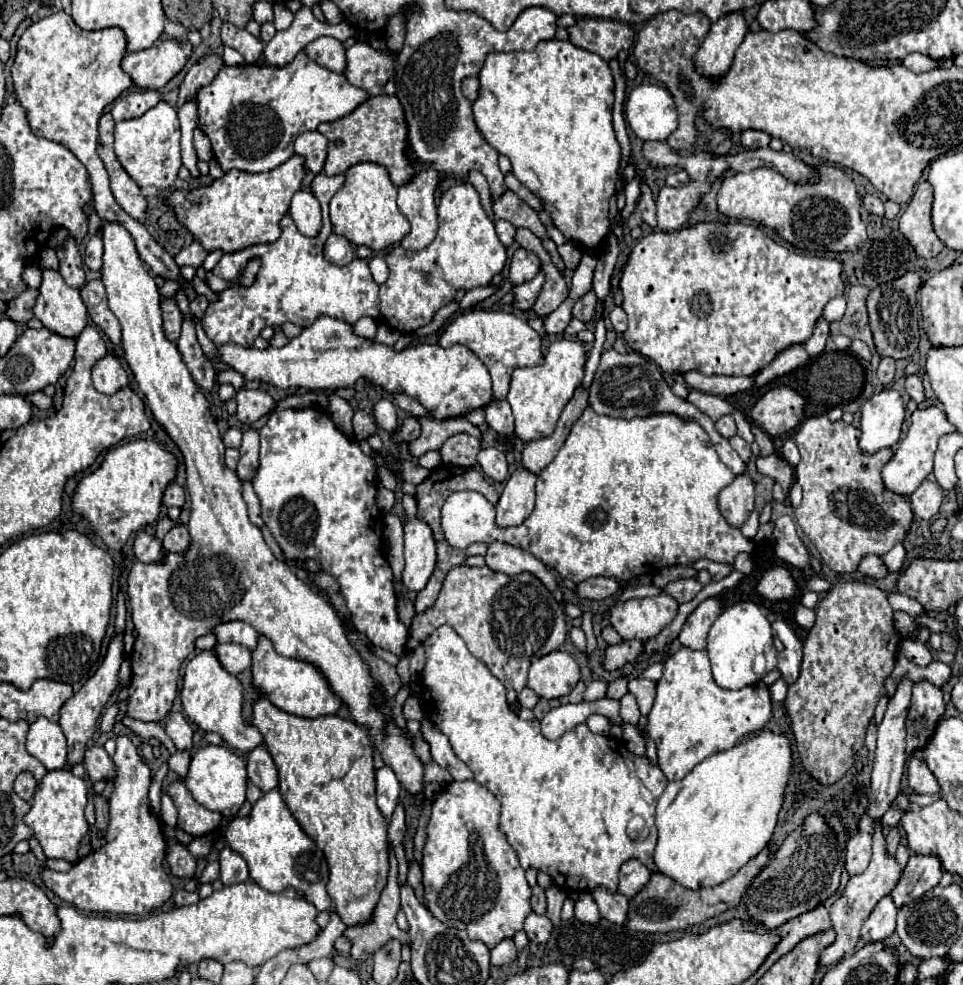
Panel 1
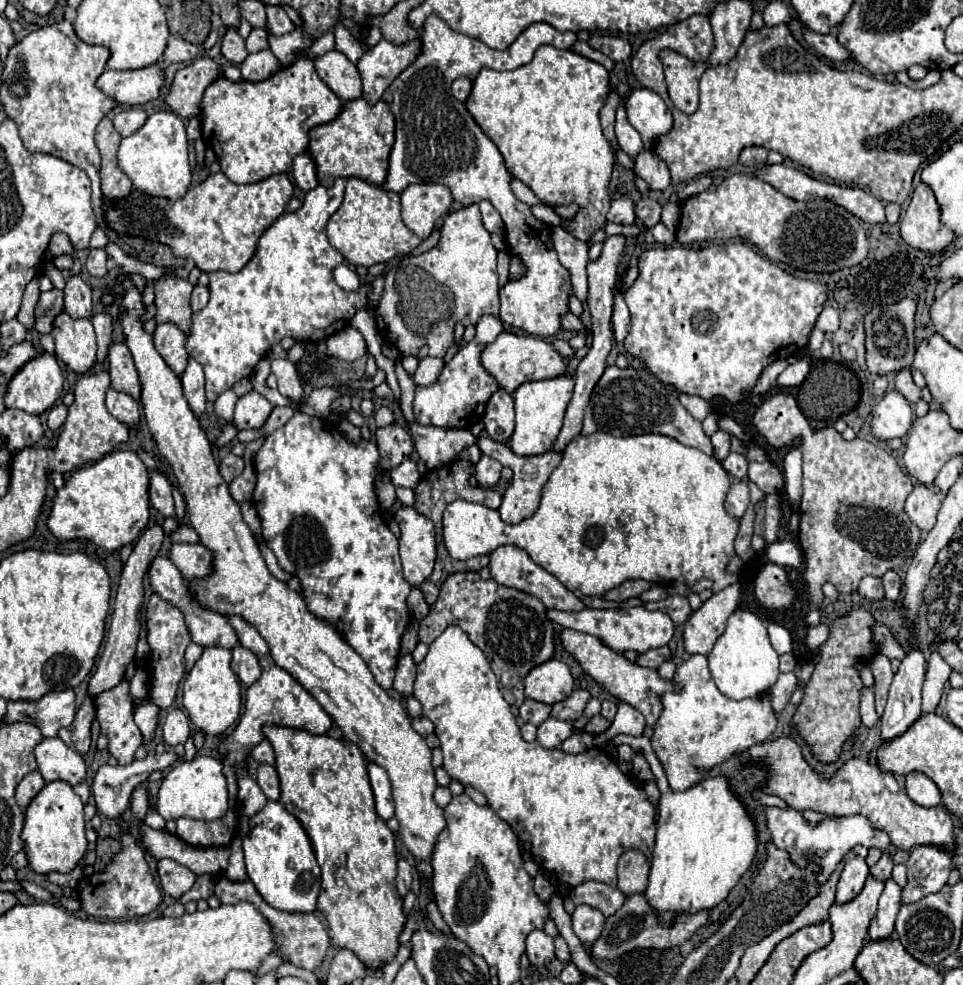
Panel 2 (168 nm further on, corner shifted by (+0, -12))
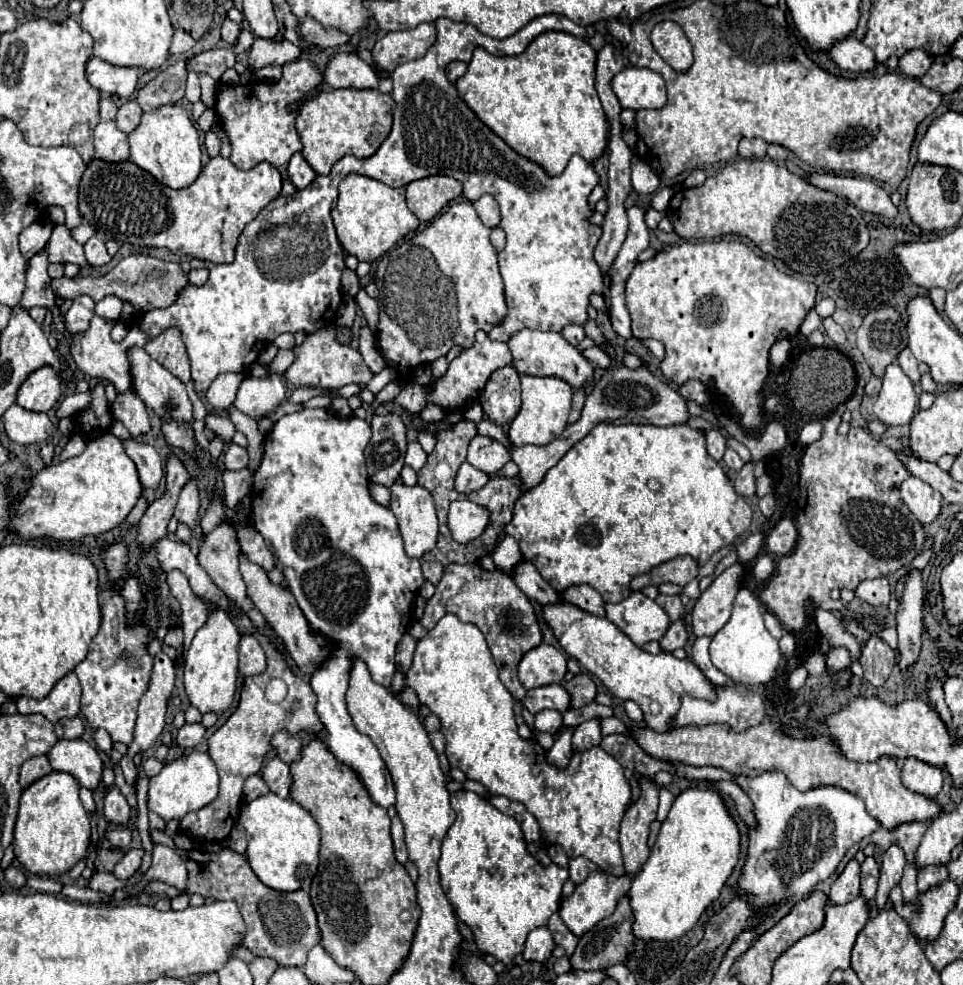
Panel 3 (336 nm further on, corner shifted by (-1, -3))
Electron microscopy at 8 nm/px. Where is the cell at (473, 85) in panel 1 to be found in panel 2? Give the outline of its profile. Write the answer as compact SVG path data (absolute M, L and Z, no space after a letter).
M456 78L452 82L452 96L460 102L466 102L466 98L470 96L470 90L472 90L472 82L468 78Z

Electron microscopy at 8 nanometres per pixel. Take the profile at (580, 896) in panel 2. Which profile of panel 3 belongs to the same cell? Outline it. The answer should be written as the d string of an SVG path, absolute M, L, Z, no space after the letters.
M577 857L577 859L571 859L569 861L569 879L575 883L575 885L581 885L589 873L593 873L597 869L595 863L591 863L589 859L585 857Z

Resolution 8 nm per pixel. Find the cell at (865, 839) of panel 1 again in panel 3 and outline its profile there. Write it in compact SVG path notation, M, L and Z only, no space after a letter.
M851 859L843 873L837 877L837 881L831 887L829 901L833 905L845 905L861 895L861 885L859 885L859 875L861 875L861 863L857 859Z

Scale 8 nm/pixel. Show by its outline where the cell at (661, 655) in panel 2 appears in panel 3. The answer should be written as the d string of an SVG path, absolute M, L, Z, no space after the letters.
M683 621L671 623L671 627L669 627L669 631L665 633L665 637L659 641L661 649L667 651L667 653L683 647L685 643L687 643L687 629L685 629L685 623L683 623Z

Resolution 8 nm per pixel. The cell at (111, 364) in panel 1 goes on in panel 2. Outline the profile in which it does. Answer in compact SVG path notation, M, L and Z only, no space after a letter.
M110 388L106 394L106 408L116 420L128 424L128 428L134 428L140 422L140 404L130 394Z

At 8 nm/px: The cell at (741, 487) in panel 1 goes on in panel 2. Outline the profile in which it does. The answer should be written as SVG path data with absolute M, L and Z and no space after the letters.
M746 480L732 484L732 488L730 488L728 496L726 496L726 502L724 502L726 512L728 512L730 516L742 518L744 512L746 512L746 508L748 508L748 504L750 504L750 492L748 492Z

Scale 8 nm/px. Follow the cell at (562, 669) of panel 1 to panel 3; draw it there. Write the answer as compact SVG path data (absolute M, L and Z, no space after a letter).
M541 643L523 655L519 663L519 679L527 689L561 683L567 673L567 657L553 645Z

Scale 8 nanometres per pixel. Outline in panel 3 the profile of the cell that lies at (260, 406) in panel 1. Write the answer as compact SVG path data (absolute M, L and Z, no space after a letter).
M273 375L267 379L255 379L255 377L245 377L235 399L235 407L253 417L253 419L263 419L267 413L277 409L277 405L285 397L285 385L281 381L281 375Z

